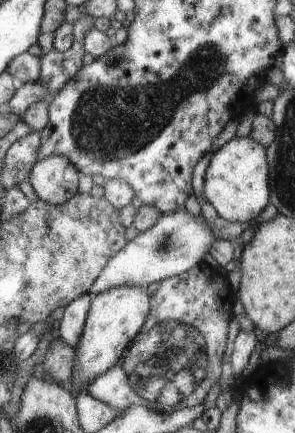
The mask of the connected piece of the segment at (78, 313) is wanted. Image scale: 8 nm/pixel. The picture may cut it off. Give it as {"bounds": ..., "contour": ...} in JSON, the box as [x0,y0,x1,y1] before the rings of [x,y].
{"bounds":[57,292,93,350],"contour":[[[87,292],[69,302],[57,324],[58,338],[73,350],[78,346],[88,307],[93,298],[93,294]]]}

